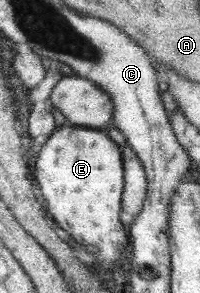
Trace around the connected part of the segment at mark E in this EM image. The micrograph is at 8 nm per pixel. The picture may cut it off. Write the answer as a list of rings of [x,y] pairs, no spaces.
[[[65,125],[57,129],[46,142],[40,155],[33,157],[33,178],[40,183],[38,189],[48,211],[59,227],[66,230],[74,241],[82,245],[97,247],[95,266],[103,277],[108,277],[110,266],[124,255],[126,247],[131,244],[131,236],[120,221],[122,213],[122,193],[125,190],[125,167],[123,150],[102,129],[84,126]]]

